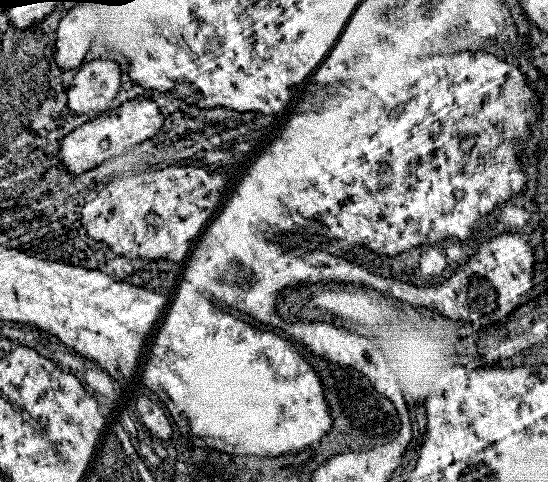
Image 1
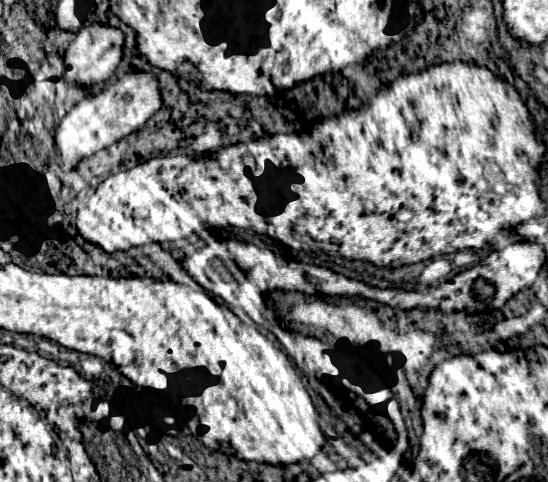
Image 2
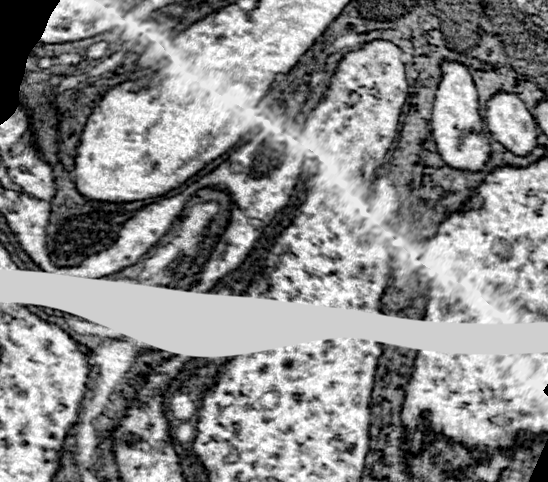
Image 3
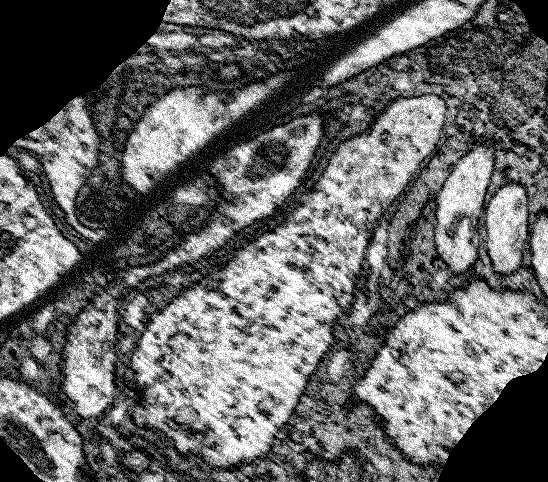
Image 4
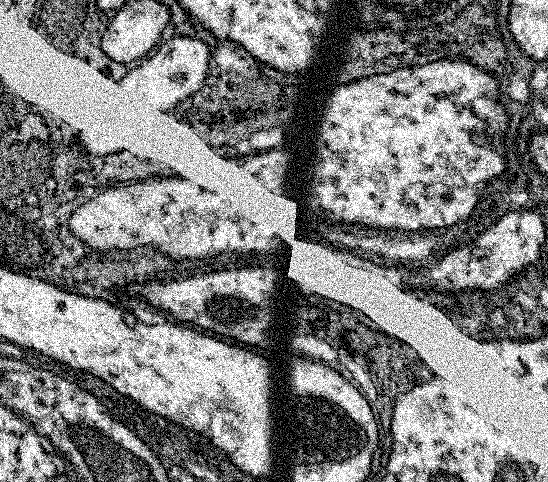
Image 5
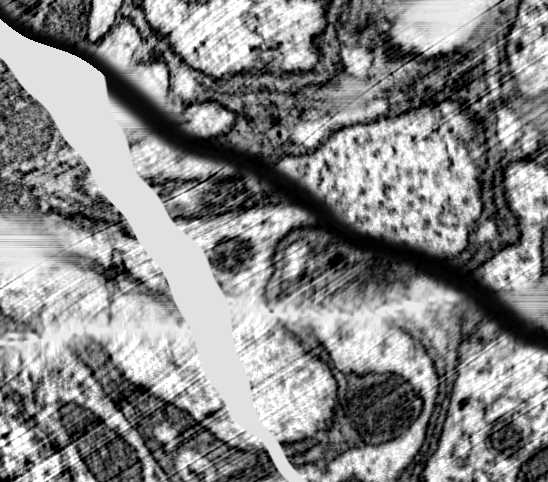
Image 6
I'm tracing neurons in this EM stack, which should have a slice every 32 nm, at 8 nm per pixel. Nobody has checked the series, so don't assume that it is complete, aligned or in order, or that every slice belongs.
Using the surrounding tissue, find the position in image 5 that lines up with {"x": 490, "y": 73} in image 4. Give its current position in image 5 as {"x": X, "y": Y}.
{"x": 15, "y": 213}

